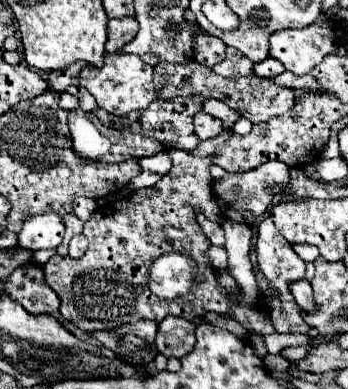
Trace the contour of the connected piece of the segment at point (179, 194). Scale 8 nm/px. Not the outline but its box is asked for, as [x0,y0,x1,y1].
[45,150,275,334]

